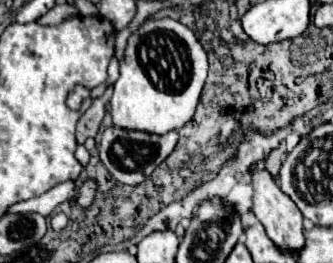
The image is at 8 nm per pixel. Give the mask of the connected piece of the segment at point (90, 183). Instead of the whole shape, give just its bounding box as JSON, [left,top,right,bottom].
[74,180,98,210]

